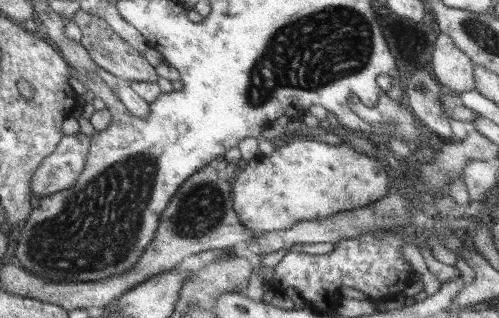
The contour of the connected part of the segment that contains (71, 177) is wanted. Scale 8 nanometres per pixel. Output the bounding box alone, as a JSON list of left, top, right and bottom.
[30,131,90,199]

